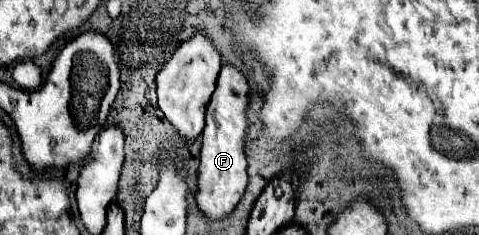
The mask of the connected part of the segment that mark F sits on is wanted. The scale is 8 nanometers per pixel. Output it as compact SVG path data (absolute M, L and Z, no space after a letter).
M224 65L216 83L216 91L208 103L206 111L206 127L202 131L202 149L200 149L200 165L198 165L198 189L196 189L196 207L198 211L210 219L224 219L234 211L238 201L242 199L248 175L246 175L246 155L244 155L244 137L246 137L246 109L248 109L248 81L246 77L232 65Z

